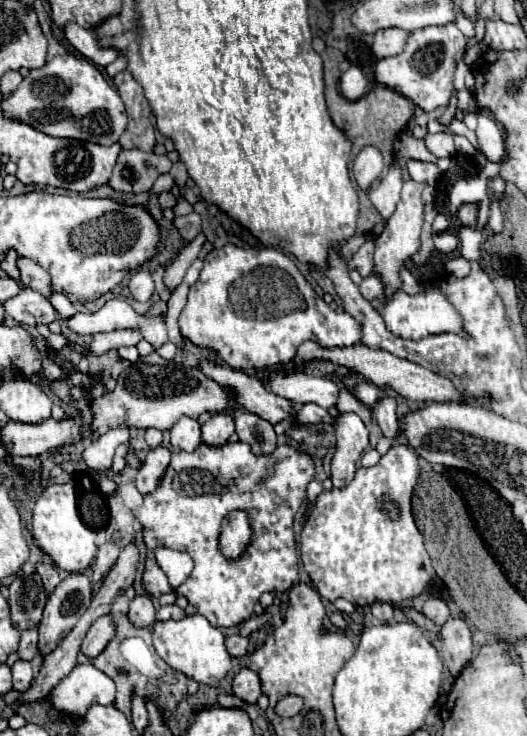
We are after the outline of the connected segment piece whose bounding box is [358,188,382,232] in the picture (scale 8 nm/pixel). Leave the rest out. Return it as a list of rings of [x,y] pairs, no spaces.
[[[358,188],[358,194],[360,194],[360,216],[358,216],[358,232],[370,232],[380,220],[380,212],[372,206],[368,194],[364,190]]]

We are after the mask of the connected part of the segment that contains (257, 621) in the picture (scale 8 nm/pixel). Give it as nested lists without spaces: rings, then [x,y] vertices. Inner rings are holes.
[[[263,613],[259,616],[254,616],[245,621],[240,625],[239,634],[241,636],[247,637],[254,631],[259,630],[260,628],[269,624],[271,615],[269,613]]]

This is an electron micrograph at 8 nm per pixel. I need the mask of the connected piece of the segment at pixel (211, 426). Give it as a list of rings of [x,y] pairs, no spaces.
[[[228,412],[212,414],[212,418],[202,426],[202,444],[218,448],[228,442],[232,432],[234,432],[234,420]]]

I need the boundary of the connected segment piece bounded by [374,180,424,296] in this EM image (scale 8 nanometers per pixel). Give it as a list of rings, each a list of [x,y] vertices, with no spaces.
[[[408,180],[402,188],[402,198],[396,206],[396,212],[386,220],[384,232],[376,238],[374,252],[374,274],[382,276],[382,284],[386,284],[384,296],[392,296],[402,288],[400,270],[406,268],[406,262],[420,250],[420,232],[424,226],[424,200],[422,200],[422,184]]]

